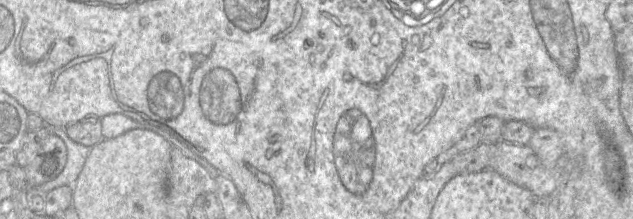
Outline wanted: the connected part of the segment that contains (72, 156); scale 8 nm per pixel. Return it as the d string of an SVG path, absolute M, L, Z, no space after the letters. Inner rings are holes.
M51 127L51 133L60 137L66 145L67 161L65 167L62 172L53 180L38 187L27 187L25 190L27 194L29 191L29 195L45 195L59 186L72 186L82 171L85 161L90 152L91 148L71 140L65 131L65 128Z

